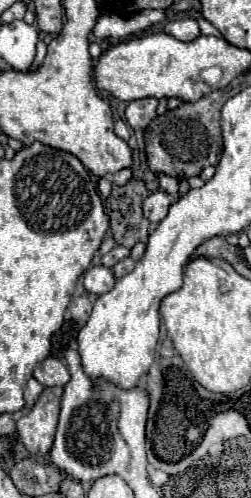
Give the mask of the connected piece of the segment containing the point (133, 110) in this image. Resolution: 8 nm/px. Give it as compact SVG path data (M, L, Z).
M142 98L142 100L130 102L126 106L126 120L128 120L128 124L134 130L146 128L156 118L156 106L158 106L156 98Z

